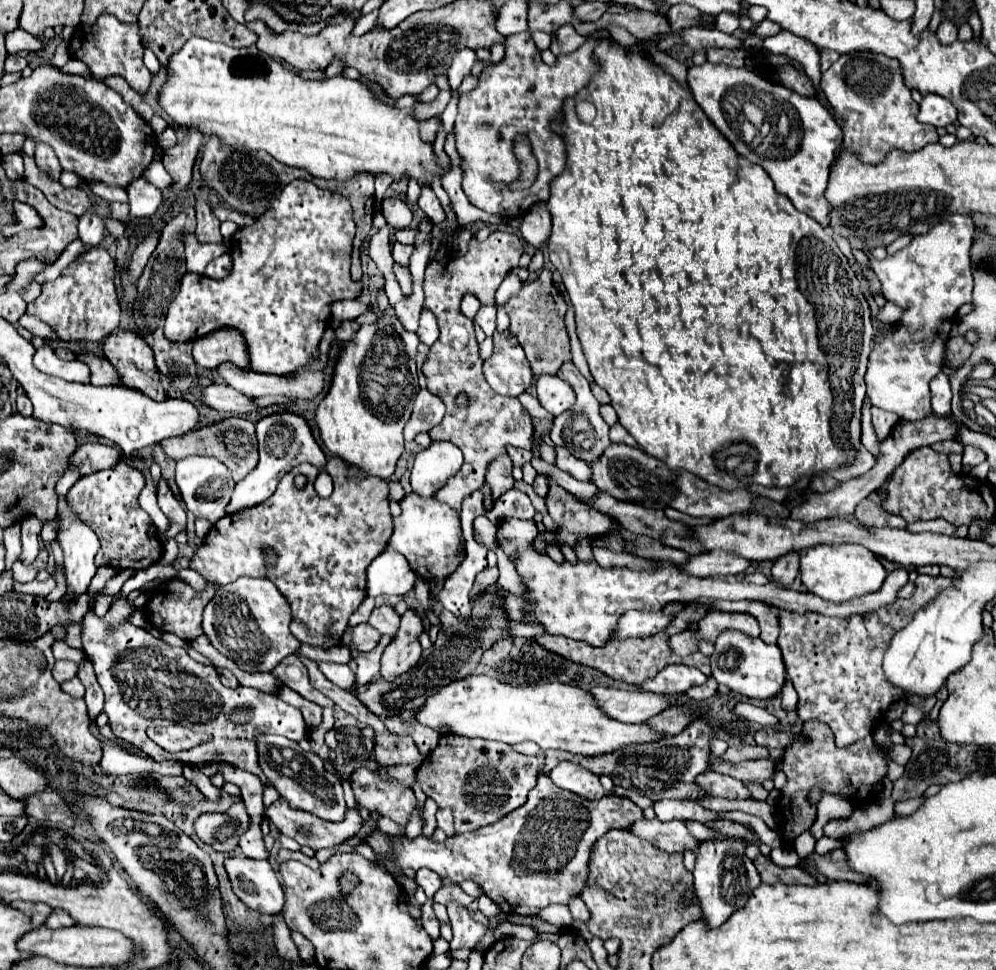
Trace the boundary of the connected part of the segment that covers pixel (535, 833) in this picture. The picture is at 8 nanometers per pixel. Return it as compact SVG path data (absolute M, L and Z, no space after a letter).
M539 774L529 800L495 824L455 834L445 842L423 836L411 842L375 830L365 844L375 852L393 850L401 868L429 868L457 884L473 880L505 914L537 916L553 902L569 904L573 896L579 896L589 878L591 848L603 832L613 828L629 830L639 818L643 818L643 812L629 798L607 794L601 800L583 800L577 794L557 788L549 776Z

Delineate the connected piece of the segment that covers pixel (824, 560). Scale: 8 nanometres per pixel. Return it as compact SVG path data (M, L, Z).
M817 544L801 552L801 582L807 592L817 594L823 600L845 602L855 596L863 596L881 588L887 572L867 548L857 544Z

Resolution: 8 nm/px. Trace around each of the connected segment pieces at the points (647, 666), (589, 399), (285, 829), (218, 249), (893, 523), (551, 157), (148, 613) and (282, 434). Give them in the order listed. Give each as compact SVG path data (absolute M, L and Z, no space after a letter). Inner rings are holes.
M695 602L695 604L687 604L673 620L673 624L669 624L665 630L653 634L653 636L647 636L647 638L631 638L631 640L609 640L605 646L601 648L593 648L589 644L581 644L581 642L575 642L575 640L569 640L569 638L563 638L563 636L547 636L547 634L537 634L533 636L533 640L537 644L541 644L541 648L545 648L547 652L553 652L557 656L563 656L565 660L571 660L575 664L583 664L583 666L589 666L597 672L603 672L605 676L611 676L613 680L617 682L627 682L627 684L641 684L643 680L647 678L653 678L659 670L663 670L665 666L669 664L685 664L685 666L693 666L697 670L701 670L705 676L711 674L711 668L709 668L709 658L703 656L701 652L693 652L685 658L677 656L671 648L669 648L669 636L673 634L679 634L683 630L689 628L689 624L695 624L701 620L701 616L705 616L709 612L709 606L707 604L701 604L701 602Z
M563 364L557 376L561 380L565 380L575 390L577 402L573 404L573 408L569 408L569 412L563 412L563 414L555 416L553 428L551 428L551 440L553 440L553 444L567 448L573 456L577 456L577 458L581 458L585 462L593 462L611 444L611 440L609 440L609 426L601 418L601 414L599 414L599 402L595 400L591 388L589 388L589 382L581 376L581 372L573 364Z
M279 798L267 808L267 816L283 836L297 840L301 846L307 844L315 852L321 848L335 848L359 832L359 806L355 806L343 822L333 824L309 812L293 810Z
M187 234L183 238L183 244L185 244L187 270L189 272L199 272L199 274L203 274L205 266L213 258L229 252L229 242L227 240L223 240L223 242L199 242L195 234Z
M863 500L857 508L855 508L855 514L853 514L861 524L865 526L875 526L875 528L883 528L883 526L889 526L889 528L905 528L905 520L901 520L901 516L891 516L887 514L879 504L873 504L869 500Z
M529 32L511 34L505 38L505 56L499 64L485 66L479 74L477 86L459 96L455 120L455 144L463 158L461 188L469 202L487 214L501 218L523 216L533 204L549 198L549 182L565 168L565 144L559 134L549 130L551 120L561 116L561 106L567 96L575 96L591 80L595 62L591 60L597 40L587 38L575 52L559 54L553 66L547 66ZM525 134L531 140L535 158L539 162L537 178L531 188L513 192L509 188L495 188L495 182L509 184L519 176L519 164L513 154L513 138Z
M173 578L173 580L167 580L163 584L159 584L157 588L153 588L151 596L147 598L147 606L143 608L145 612L145 618L155 626L159 628L161 632L173 632L175 636L183 638L183 640L195 640L197 636L203 634L201 630L201 616L203 616L203 608L207 606L207 602L211 600L211 596L215 594L217 590L213 590L209 584L205 588L205 592L197 594L187 582L179 580L179 578Z
M281 414L281 416L267 416L263 420L259 420L255 424L257 428L257 438L259 438L259 464L255 466L255 470L251 470L233 490L233 496L225 508L227 514L233 514L233 512L241 512L245 508L251 508L251 506L257 506L261 502L265 502L277 488L281 476L285 472L289 472L291 468L303 464L303 462L309 462L313 466L323 466L325 464L325 454L323 450L319 448L319 444L315 442L307 422L297 416L297 414Z

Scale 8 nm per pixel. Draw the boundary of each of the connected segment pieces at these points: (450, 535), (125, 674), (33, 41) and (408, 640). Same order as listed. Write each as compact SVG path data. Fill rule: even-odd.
M415 492L407 494L401 500L401 516L393 518L395 532L389 540L389 546L399 550L407 560L411 570L431 582L431 580L445 580L449 578L463 562L465 538L461 532L461 518L459 512L441 504L437 498L421 498Z
M117 600L103 618L99 618L93 610L89 610L89 614L83 618L83 650L85 654L89 654L97 682L105 692L103 710L109 716L113 734L147 752L155 762L177 760L193 766L209 762L229 762L241 770L261 776L261 782L265 786L271 786L257 764L257 736L281 734L293 738L295 742L305 740L309 728L301 712L285 704L279 696L269 696L245 686L223 686L215 668L195 662L183 648L173 648L167 642L153 638L147 630L129 624L127 616L131 612L133 606L129 604L129 600ZM173 724L207 732L213 736L213 740L209 744L171 754L151 742L145 734L149 726Z
M17 28L15 32L9 32L5 44L7 44L7 52L9 54L17 54L21 50L29 50L29 52L37 52L39 54L45 48L41 38L35 38L35 36L31 36L29 32L25 32L21 28Z
M407 610L401 616L401 628L397 632L397 638L383 650L381 656L381 676L385 676L385 680L395 680L417 664L417 660L421 658L421 632L423 620L413 610Z

